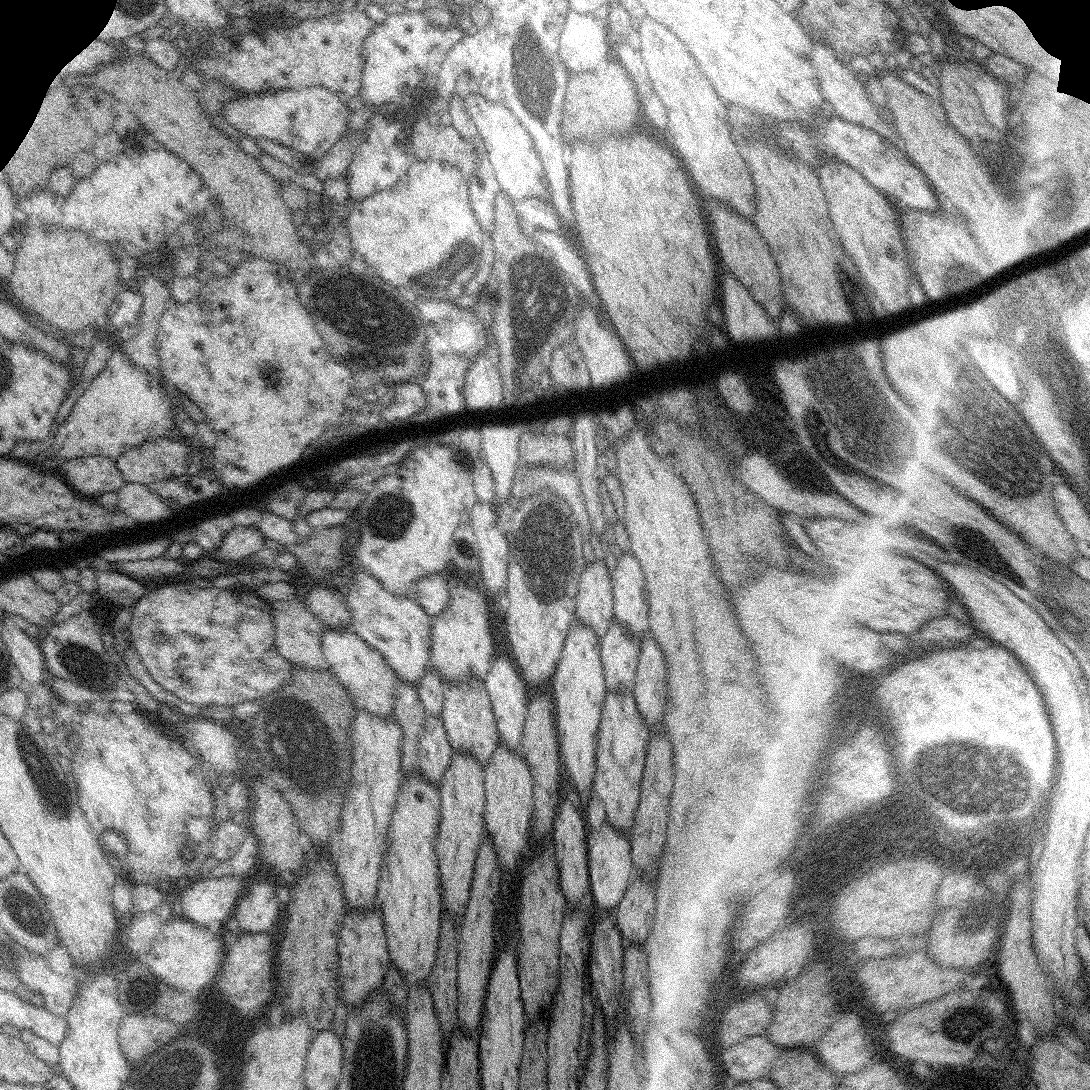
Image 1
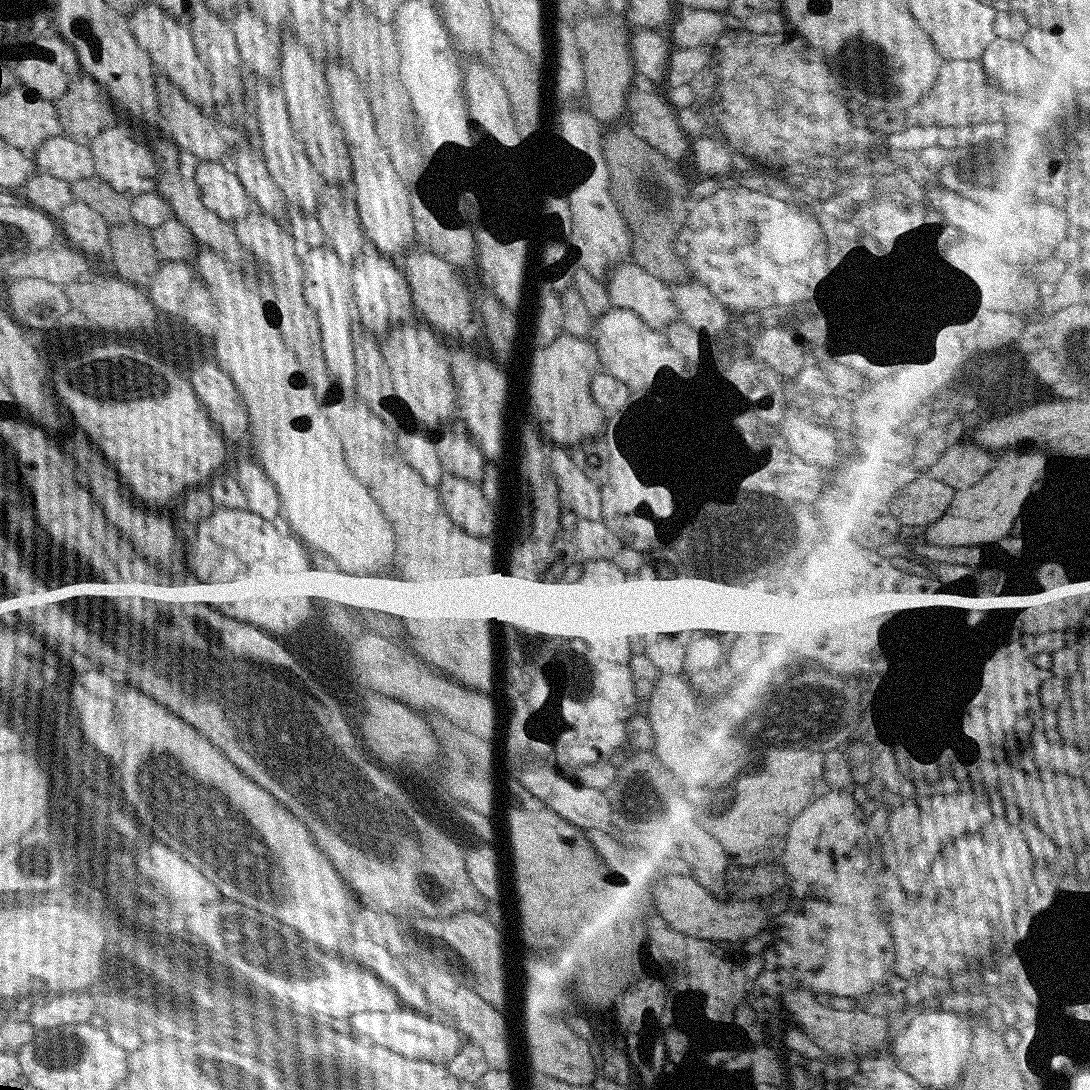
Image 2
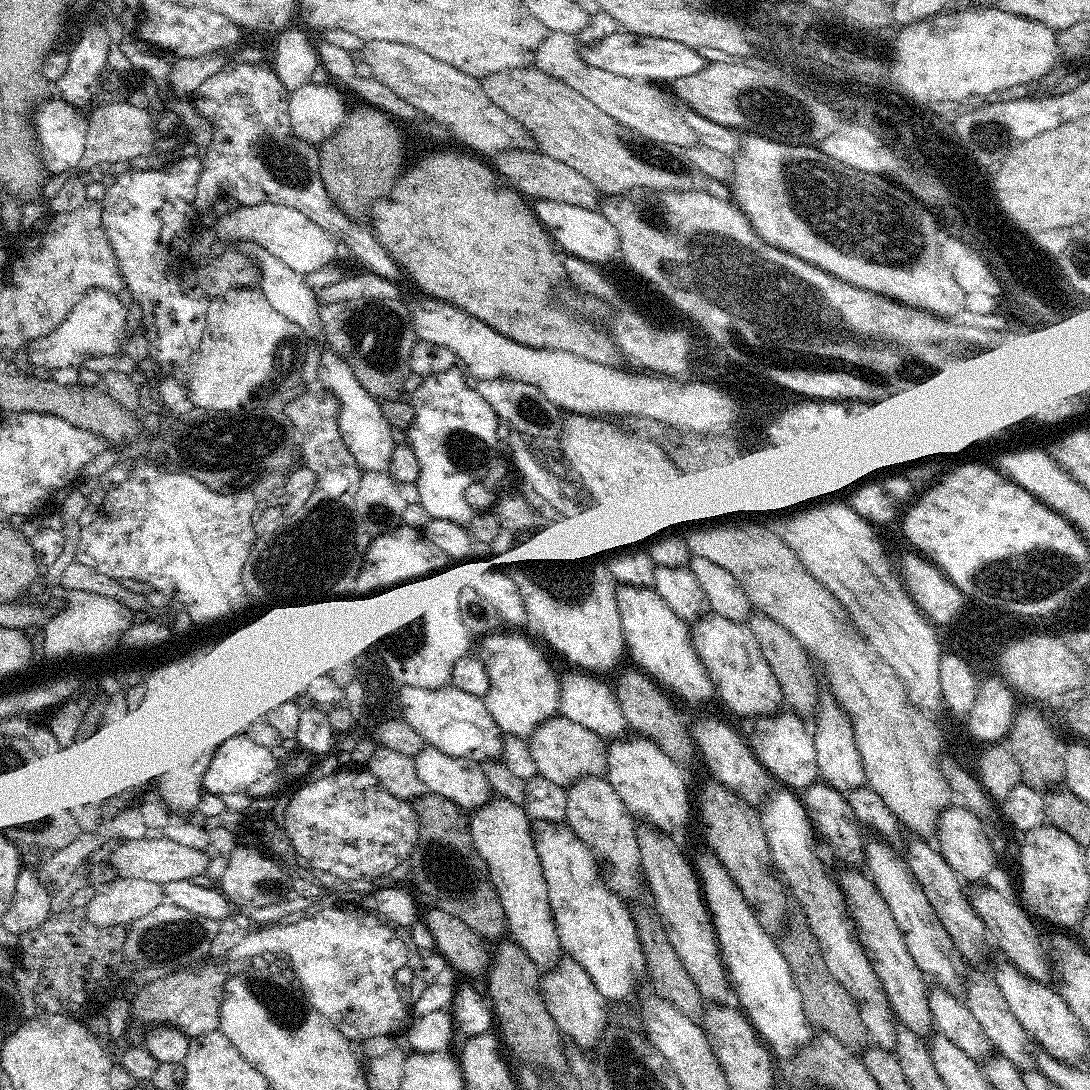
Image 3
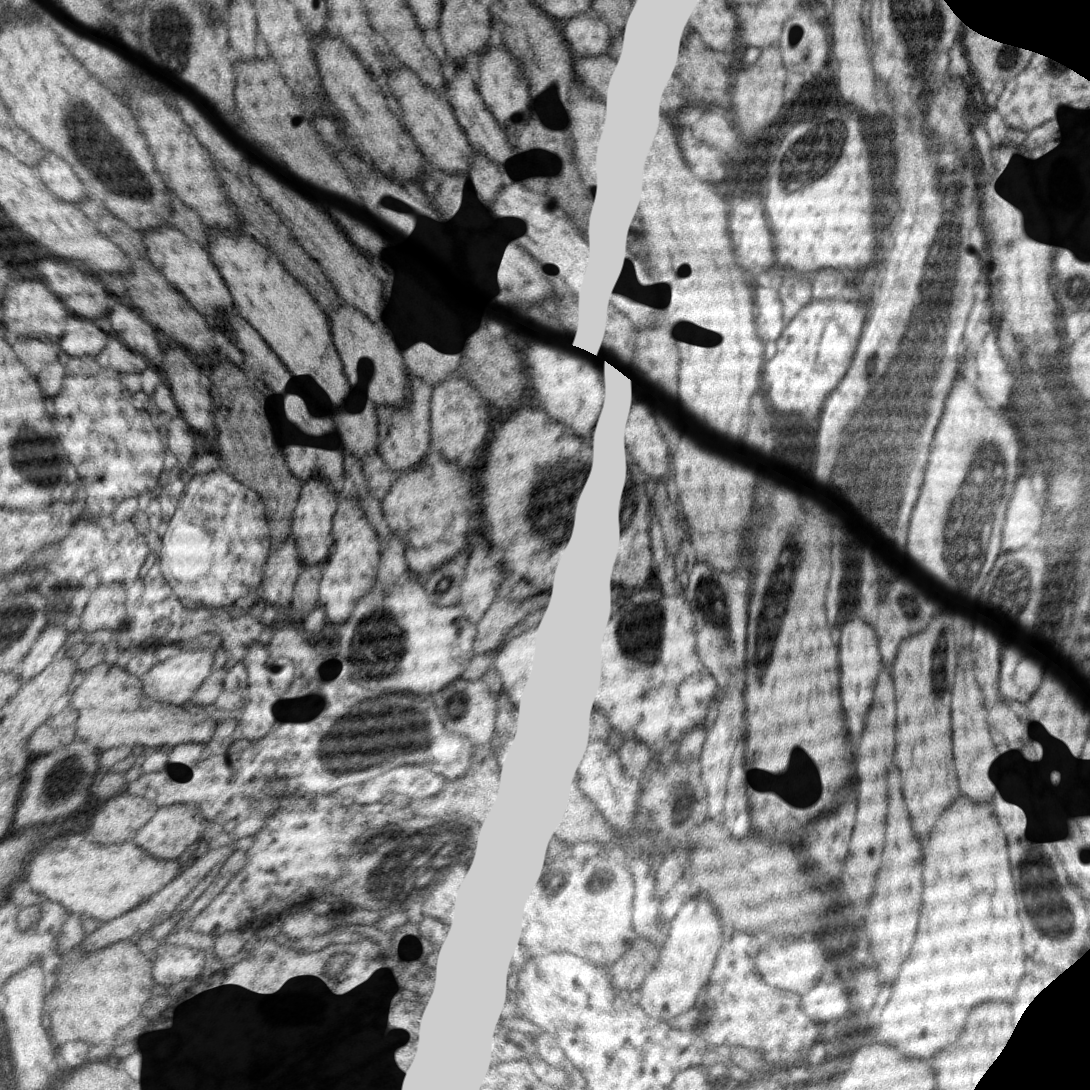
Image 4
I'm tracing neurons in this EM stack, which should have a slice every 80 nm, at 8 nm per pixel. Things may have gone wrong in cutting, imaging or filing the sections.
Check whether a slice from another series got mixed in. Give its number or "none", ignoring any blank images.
none

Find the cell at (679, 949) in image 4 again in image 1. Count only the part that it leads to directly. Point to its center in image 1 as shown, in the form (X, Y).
(512, 155)

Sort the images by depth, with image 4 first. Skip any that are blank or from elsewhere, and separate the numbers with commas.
4, 2, 3, 1

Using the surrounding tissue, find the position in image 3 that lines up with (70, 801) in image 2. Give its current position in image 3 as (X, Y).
(974, 191)

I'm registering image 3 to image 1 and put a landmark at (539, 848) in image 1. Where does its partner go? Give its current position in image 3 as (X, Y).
(709, 803)

